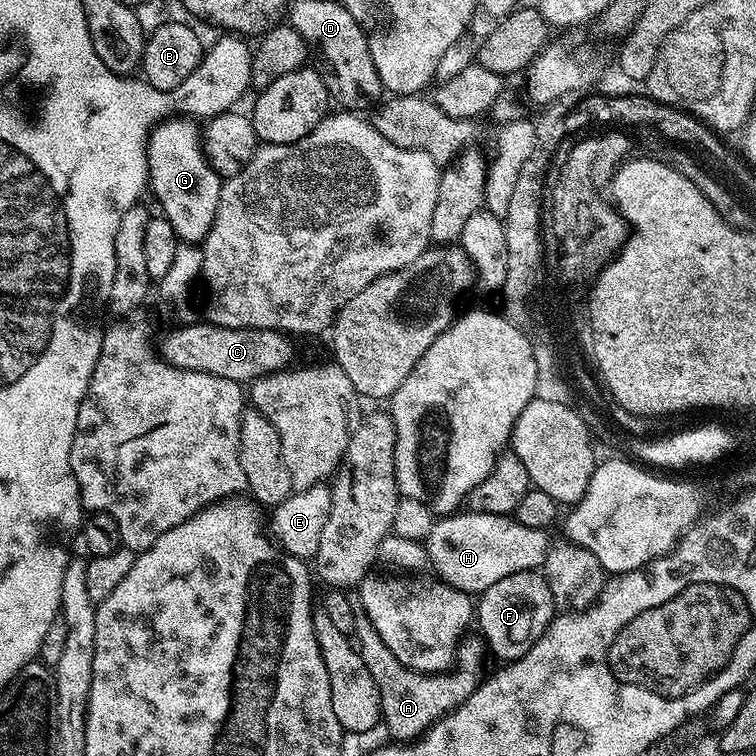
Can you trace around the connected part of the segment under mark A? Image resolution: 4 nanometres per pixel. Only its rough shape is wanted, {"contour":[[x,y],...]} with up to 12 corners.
{"contour":[[370,618],[354,640],[393,741],[417,740],[482,682],[486,648],[461,639],[447,674],[402,666]]}

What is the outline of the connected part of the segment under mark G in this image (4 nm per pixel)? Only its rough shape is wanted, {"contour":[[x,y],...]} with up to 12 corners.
{"contour":[[192,120],[148,137],[148,188],[177,241],[199,245],[222,176]]}

